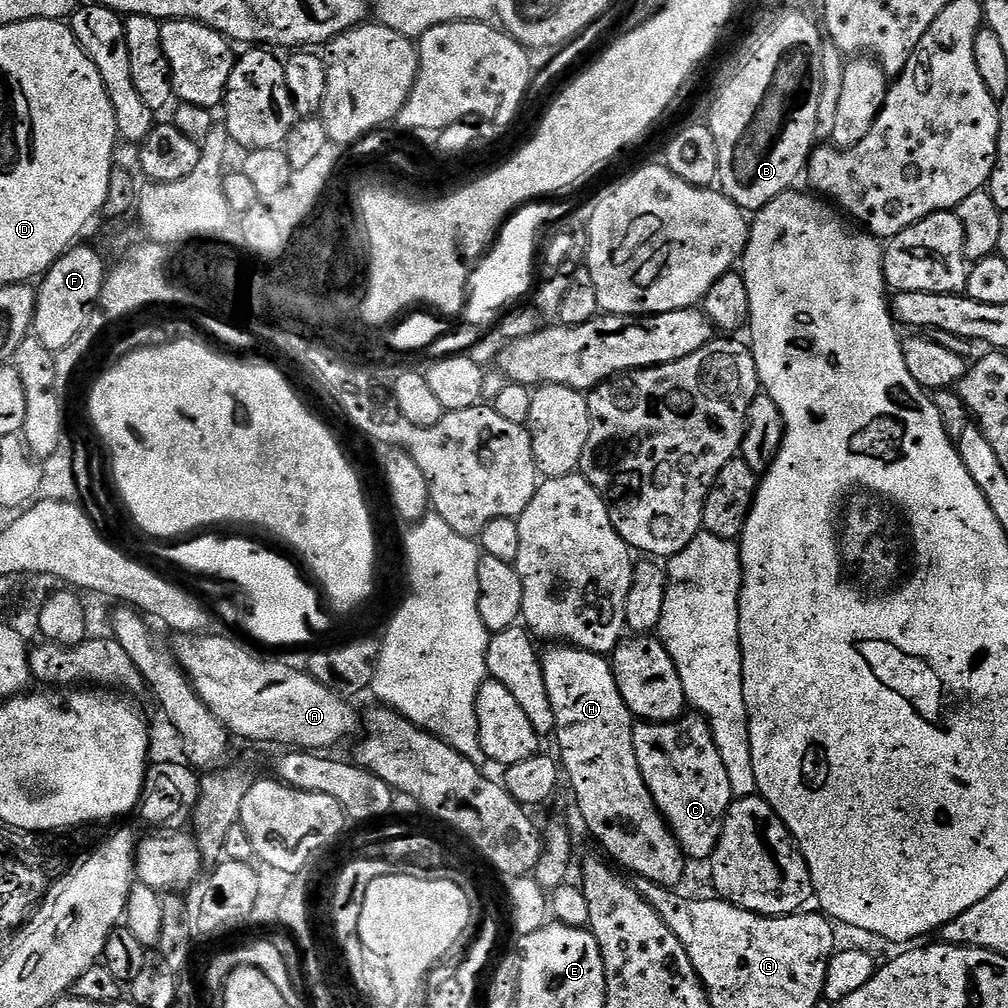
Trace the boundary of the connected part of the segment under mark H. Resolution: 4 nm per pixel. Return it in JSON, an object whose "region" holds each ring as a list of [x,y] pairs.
{"region":[[[552,646],[542,656],[543,684],[544,692],[548,695],[548,704],[552,707],[552,716],[556,719],[556,744],[560,747],[558,756],[562,761],[567,783],[568,780],[572,783],[576,808],[580,811],[585,826],[596,835],[597,842],[609,852],[607,855],[617,865],[622,864],[629,868],[636,876],[650,878],[652,884],[675,889],[676,883],[684,876],[684,849],[668,827],[668,821],[660,815],[660,810],[642,778],[632,741],[634,717],[626,702],[622,702],[622,694],[618,690],[618,682],[614,682],[609,657],[598,652],[588,652],[585,648]]]}

